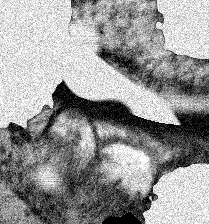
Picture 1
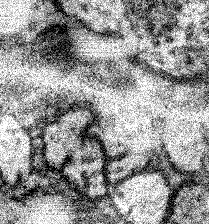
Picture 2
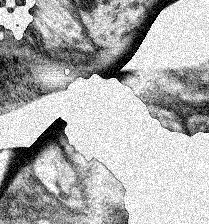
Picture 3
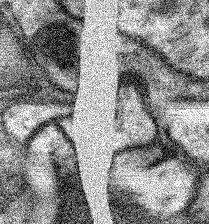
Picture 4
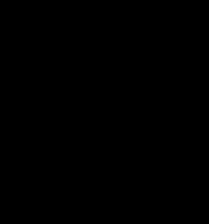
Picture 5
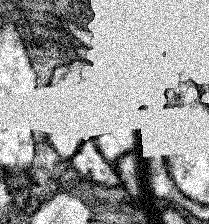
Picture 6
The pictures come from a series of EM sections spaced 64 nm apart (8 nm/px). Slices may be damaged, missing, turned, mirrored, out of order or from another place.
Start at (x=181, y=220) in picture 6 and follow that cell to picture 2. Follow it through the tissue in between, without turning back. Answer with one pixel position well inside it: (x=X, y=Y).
(x=195, y=215)

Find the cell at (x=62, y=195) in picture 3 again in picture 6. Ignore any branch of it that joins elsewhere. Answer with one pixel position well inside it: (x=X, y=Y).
(x=89, y=163)

